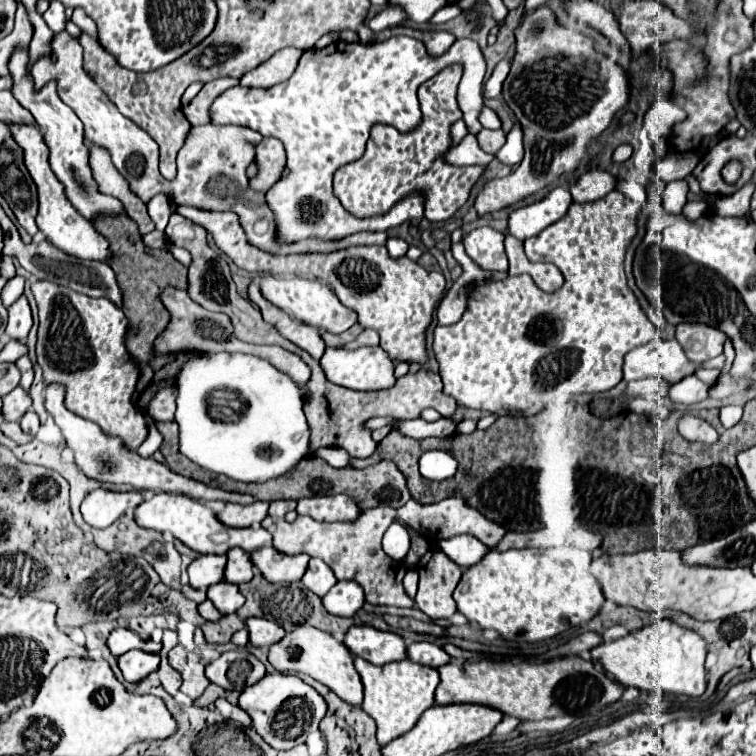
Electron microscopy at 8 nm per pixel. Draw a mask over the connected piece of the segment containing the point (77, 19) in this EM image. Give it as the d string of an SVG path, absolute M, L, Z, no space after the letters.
M75 9L75 11L73 11L73 15L71 15L71 21L73 21L81 31L85 31L85 33L89 33L89 35L97 37L95 21L93 21L93 19L83 11L83 9Z

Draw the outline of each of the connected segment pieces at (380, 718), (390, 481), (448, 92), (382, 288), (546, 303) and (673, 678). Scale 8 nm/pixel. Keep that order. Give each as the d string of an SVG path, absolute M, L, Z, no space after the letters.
M355 657L355 669L361 675L361 681L365 687L363 701L359 707L369 717L375 719L379 745L387 745L391 739L413 729L421 713L431 705L435 705L433 697L435 697L435 687L439 685L439 673L433 667L425 667L409 659L401 659L401 661L393 661L377 667L367 663L365 659Z
M309 457L301 463L297 463L289 473L263 481L263 483L241 483L227 477L217 477L217 487L225 491L237 491L237 493L249 493L259 501L275 501L275 499L303 499L303 497L315 497L315 495L333 495L333 493L345 493L359 505L361 511L371 509L375 505L389 505L389 507L401 507L411 499L411 493L405 485L405 477L393 465L393 461L381 461L367 469L333 469L327 465L321 457Z
M459 63L449 65L419 87L417 97L423 119L413 131L401 133L395 127L383 123L375 123L371 127L371 137L363 157L357 163L353 161L335 173L335 195L349 213L355 217L387 213L399 199L407 197L415 189L423 189L427 193L425 217L429 221L445 221L461 205L465 205L471 187L481 177L485 167L453 167L443 161L443 153L451 147L449 127L461 117L461 109L457 105L457 85L461 75L463 67Z
M179 205L177 211L199 223L211 233L213 241L219 249L223 249L237 267L253 273L269 273L269 275L299 275L299 277L315 277L323 279L339 297L339 301L357 311L359 325L375 329L381 335L381 347L389 353L391 359L425 363L425 329L431 323L433 307L441 299L445 291L443 273L429 273L419 263L399 257L389 257L385 245L365 245L365 247L347 247L333 253L305 253L305 255L273 255L261 251L245 241L245 231L239 225L239 217L231 211L205 211L197 207Z
M613 189L595 203L571 203L569 211L559 221L539 235L525 239L527 259L531 263L555 263L565 277L563 287L549 295L535 287L531 275L521 273L475 289L475 293L469 295L463 317L455 325L435 327L433 331L433 349L445 393L469 409L495 415L533 415L543 407L543 393L555 387L567 393L603 393L613 389L623 379L625 353L649 343L657 333L623 277L623 257L629 241L637 233L635 223L639 209L639 203L627 199L619 189Z
M663 619L655 621L635 633L629 633L623 639L601 643L591 649L591 659L601 663L607 675L623 687L637 687L641 691L659 691L699 697L703 695L705 681L705 641L697 633L679 627L677 623Z

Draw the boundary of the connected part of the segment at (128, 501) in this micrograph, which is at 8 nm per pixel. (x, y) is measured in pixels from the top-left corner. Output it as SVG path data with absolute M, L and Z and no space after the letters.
M95 489L85 497L81 505L81 513L91 527L101 529L115 523L117 517L125 515L129 509L135 509L141 501L143 495L139 491L113 493L107 489Z

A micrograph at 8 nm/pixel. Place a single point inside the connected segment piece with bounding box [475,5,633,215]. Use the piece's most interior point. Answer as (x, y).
(560, 87)

